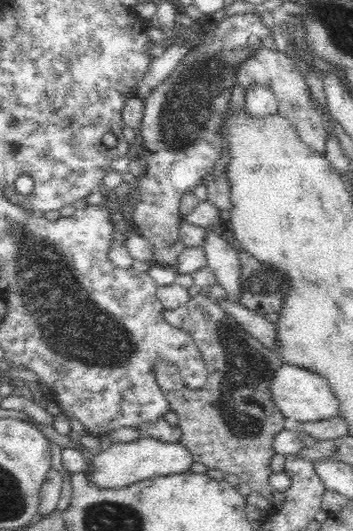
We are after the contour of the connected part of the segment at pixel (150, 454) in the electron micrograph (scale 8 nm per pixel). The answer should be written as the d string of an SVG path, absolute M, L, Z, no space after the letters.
M140 438L134 442L124 442L104 446L90 460L90 470L86 470L88 481L98 489L117 489L133 485L149 478L182 474L194 464L192 453L180 442L166 443L154 438Z

